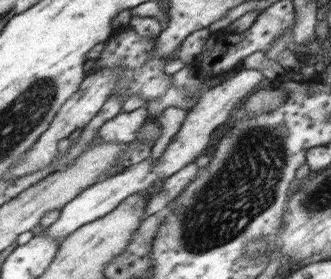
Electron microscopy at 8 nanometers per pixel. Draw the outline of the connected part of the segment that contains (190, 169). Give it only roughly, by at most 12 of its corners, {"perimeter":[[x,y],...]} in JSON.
{"perimeter":[[192,162],[163,180],[143,218],[166,209],[197,177]]}

